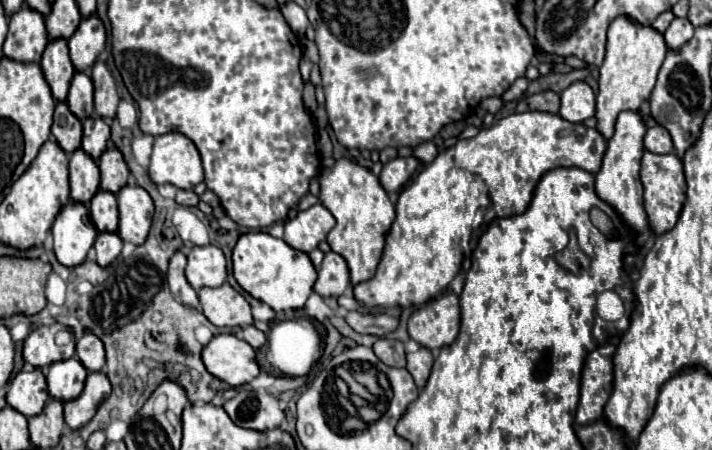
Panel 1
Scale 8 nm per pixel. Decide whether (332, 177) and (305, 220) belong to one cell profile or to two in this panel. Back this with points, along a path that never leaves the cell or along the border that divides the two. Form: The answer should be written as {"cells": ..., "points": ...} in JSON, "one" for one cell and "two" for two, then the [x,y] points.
{"cells":"two","points":[[319,202],[336,219],[336,224],[328,233],[327,240]]}

